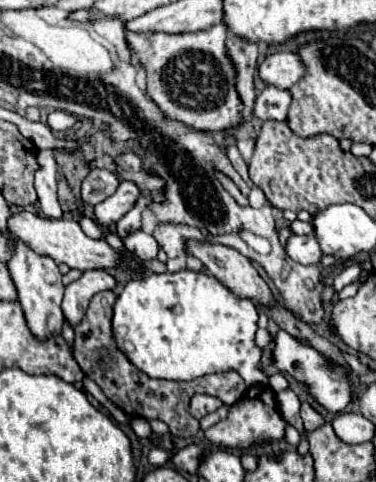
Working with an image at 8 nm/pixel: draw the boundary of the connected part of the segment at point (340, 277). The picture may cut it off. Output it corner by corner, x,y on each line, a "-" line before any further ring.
351,264
351,266
345,266
337,276
335,276
335,290
341,292
341,288
345,288
347,284
355,282
359,278
359,266
357,264

